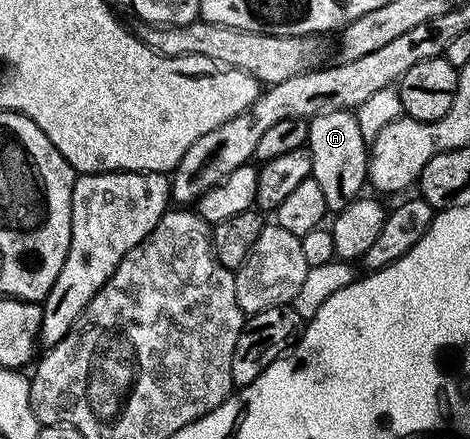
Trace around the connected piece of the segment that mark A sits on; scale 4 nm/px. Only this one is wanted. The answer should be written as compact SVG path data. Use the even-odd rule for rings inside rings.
M349 108L315 116L309 121L309 125L308 151L312 158L311 177L320 182L327 213L343 212L352 201L363 195L362 187L364 189L367 187L366 171L370 165L368 138L360 130L357 115Z

